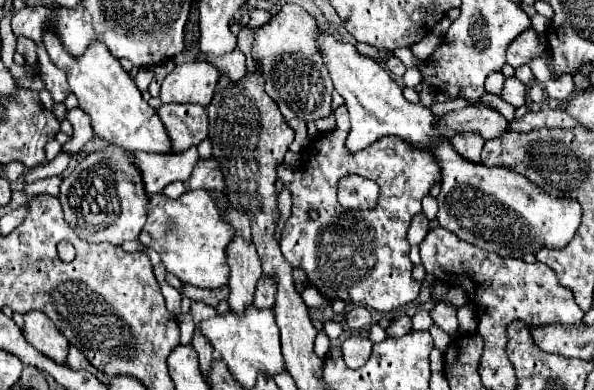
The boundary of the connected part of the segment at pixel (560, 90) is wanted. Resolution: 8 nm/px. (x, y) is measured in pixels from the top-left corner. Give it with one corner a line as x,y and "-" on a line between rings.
570,74
562,75
558,79
550,79
545,83
548,96
557,100
568,99
574,90
573,77

